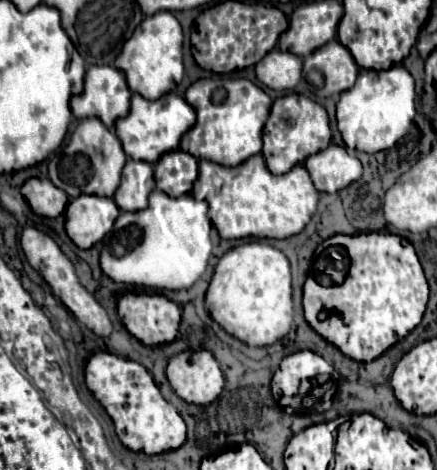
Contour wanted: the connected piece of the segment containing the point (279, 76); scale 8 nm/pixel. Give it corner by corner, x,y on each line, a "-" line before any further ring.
273,49
255,65
255,73
263,85
275,91
287,91
299,83
301,67
303,59
297,55

